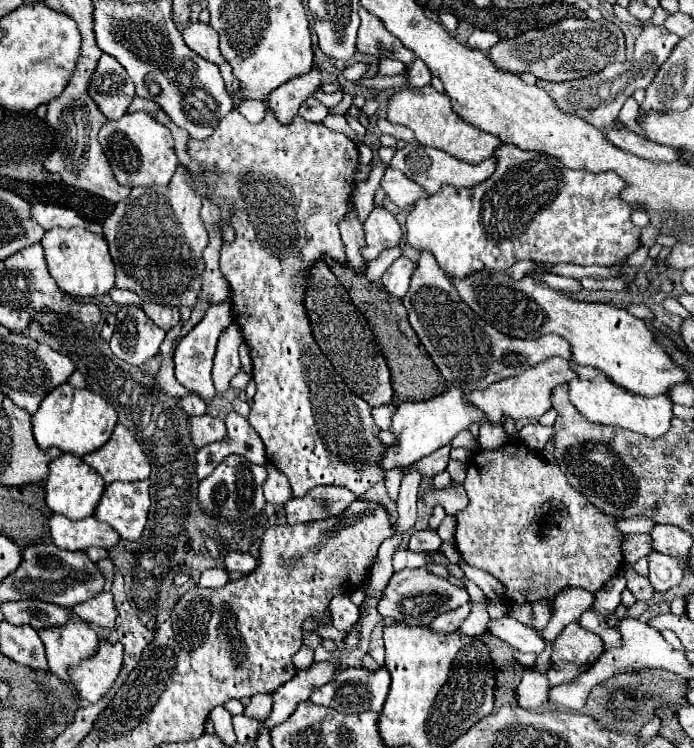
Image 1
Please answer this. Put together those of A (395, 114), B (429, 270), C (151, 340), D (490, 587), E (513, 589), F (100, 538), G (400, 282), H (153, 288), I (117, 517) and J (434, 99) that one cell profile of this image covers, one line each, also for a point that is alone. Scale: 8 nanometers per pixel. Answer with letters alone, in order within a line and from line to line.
A J
B
C
D
E
F
G
H
I

